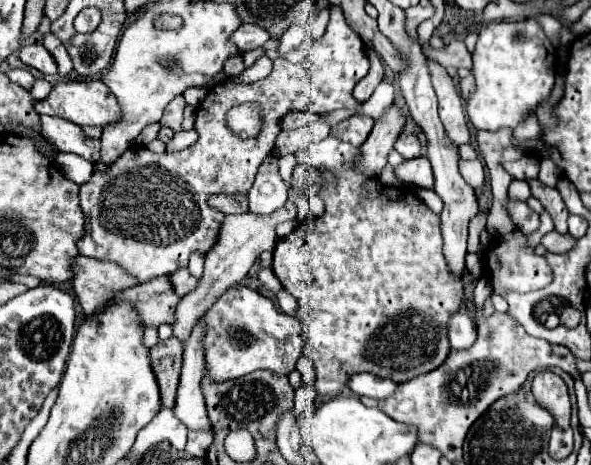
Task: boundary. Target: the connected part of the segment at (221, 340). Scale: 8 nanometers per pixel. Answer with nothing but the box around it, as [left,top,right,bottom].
[206,286,304,382]

